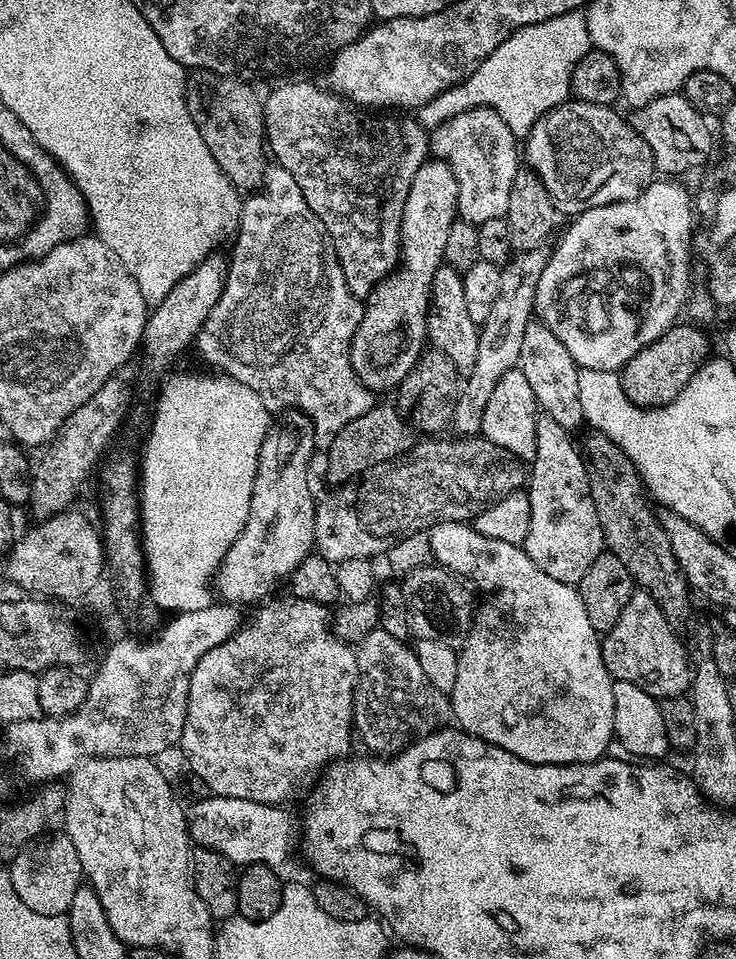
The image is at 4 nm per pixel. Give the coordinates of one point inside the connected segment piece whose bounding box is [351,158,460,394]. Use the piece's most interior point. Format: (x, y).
(389, 342)

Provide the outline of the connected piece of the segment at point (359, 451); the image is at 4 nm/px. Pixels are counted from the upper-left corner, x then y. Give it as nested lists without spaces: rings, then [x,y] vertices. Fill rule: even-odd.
[[[377,403],[369,412],[362,414],[362,418],[354,418],[350,426],[342,426],[338,434],[327,445],[328,452],[328,480],[330,485],[339,486],[348,481],[357,479],[365,472],[380,464],[387,464],[407,456],[408,451],[414,446],[414,429],[408,423],[405,413],[399,407]]]

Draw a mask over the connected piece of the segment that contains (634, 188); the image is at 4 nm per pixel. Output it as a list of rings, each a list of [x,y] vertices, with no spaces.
[[[573,99],[553,108],[526,137],[527,167],[529,164],[532,167],[529,169],[534,170],[545,184],[556,207],[565,217],[575,218],[586,210],[614,204],[619,200],[634,200],[647,190],[654,179],[656,164],[652,161],[650,146],[646,146],[639,132],[627,119],[623,120],[616,110],[606,104],[588,104],[584,100]]]

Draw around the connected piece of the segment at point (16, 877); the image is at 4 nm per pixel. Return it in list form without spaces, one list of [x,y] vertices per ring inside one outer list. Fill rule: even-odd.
[[[67,834],[38,838],[22,849],[8,865],[11,882],[18,898],[36,914],[47,917],[65,916],[72,904],[74,893],[83,881],[78,850]]]

